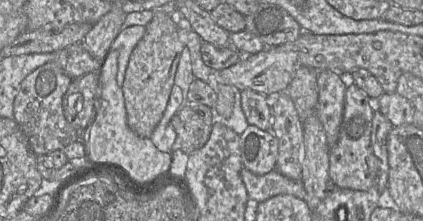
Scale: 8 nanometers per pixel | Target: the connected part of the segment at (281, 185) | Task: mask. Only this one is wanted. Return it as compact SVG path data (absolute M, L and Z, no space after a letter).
M243 167L241 178L251 202L260 203L280 194L293 195L306 201L302 181L292 180L277 169L264 175L256 175Z

